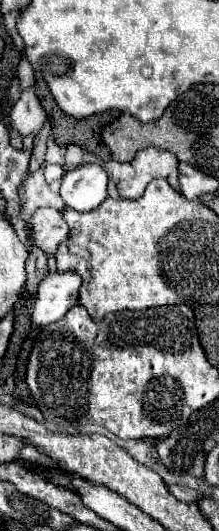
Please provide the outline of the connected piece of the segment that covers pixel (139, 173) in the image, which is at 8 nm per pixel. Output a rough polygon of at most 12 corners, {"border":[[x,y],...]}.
{"border":[[148,146],[134,156],[134,178],[116,184],[120,198],[140,198],[166,178],[178,190],[178,158]]}

